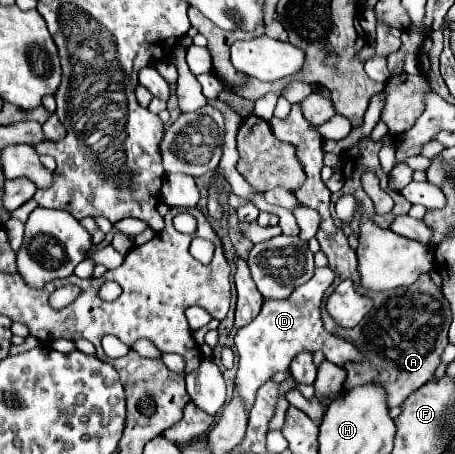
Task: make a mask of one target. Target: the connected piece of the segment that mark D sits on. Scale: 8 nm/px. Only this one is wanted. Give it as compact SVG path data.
M316 268L316 274L302 286L298 286L290 298L284 300L268 300L264 298L260 314L246 326L242 326L236 336L236 350L238 350L238 376L236 376L236 388L242 400L246 402L246 410L252 408L256 390L270 380L276 372L286 372L290 362L300 352L324 352L326 360L334 362L336 366L344 366L346 362L362 362L362 354L358 354L358 348L330 332L324 330L322 318L320 318L320 300L326 292L326 288L334 282L336 274L332 268Z

